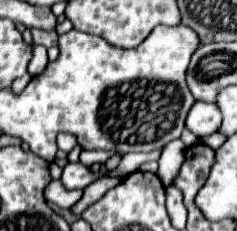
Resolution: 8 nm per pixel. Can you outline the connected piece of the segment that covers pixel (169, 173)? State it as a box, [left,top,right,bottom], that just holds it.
[158,140,184,186]

